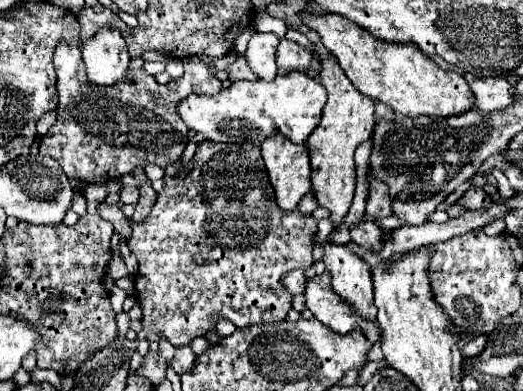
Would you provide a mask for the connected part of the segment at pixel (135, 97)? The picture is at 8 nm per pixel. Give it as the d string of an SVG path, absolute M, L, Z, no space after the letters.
M59 43L53 61L59 91L57 121L41 139L39 155L57 159L69 179L85 183L109 183L149 163L163 169L167 165L179 165L187 147L189 129L179 119L177 103L191 93L217 95L221 91L221 81L211 73L207 63L197 55L191 55L182 59L183 77L161 85L142 68L128 70L123 83L117 85L117 99L99 101L91 99L99 89L93 87L85 75L79 47Z

